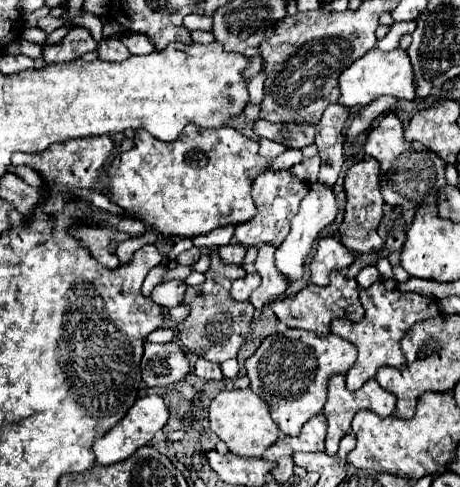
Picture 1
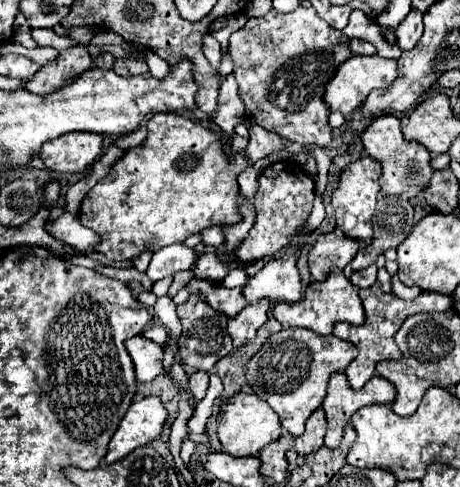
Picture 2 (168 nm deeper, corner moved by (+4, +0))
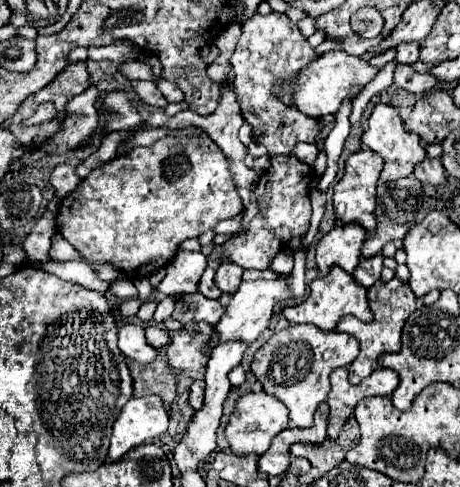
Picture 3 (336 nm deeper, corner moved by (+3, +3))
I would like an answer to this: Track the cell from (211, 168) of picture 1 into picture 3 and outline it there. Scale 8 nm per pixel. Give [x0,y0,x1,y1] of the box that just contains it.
[56,136,244,278]

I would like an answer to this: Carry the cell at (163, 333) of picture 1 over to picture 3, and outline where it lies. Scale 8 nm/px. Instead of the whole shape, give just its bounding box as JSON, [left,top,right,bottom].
[146,324,170,350]

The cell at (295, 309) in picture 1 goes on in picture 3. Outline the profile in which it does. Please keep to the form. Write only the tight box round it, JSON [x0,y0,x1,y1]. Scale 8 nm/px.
[282,266,372,330]

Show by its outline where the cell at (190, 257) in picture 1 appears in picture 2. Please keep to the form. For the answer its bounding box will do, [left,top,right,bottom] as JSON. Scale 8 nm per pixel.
[147,243,195,281]

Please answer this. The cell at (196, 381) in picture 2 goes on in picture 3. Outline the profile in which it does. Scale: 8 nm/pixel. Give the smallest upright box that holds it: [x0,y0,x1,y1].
[188,380,204,410]

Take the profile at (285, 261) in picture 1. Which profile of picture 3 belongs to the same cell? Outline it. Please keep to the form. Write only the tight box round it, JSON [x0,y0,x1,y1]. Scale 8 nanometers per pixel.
[208,278,290,346]

